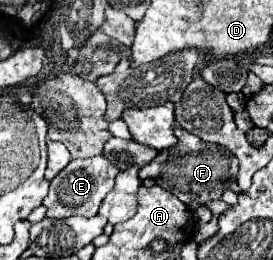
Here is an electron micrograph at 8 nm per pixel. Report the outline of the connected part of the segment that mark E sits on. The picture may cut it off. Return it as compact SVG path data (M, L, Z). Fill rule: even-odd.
M103 155L89 157L89 159L73 159L63 171L59 171L51 179L51 187L47 197L43 199L43 205L47 207L45 217L49 219L63 219L71 215L81 215L81 217L93 217L99 211L101 201L105 195L111 191L115 177L119 169L113 167L111 161L107 161Z

